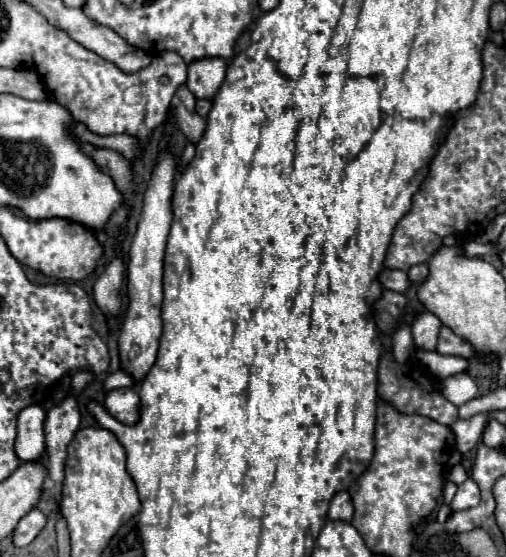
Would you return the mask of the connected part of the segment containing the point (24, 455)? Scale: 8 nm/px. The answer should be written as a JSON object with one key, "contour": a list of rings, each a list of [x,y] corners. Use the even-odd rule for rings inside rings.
{"contour":[[[32,404],[20,410],[18,414],[18,436],[16,436],[16,454],[20,460],[36,460],[44,454],[44,418],[46,412],[42,406]]]}

